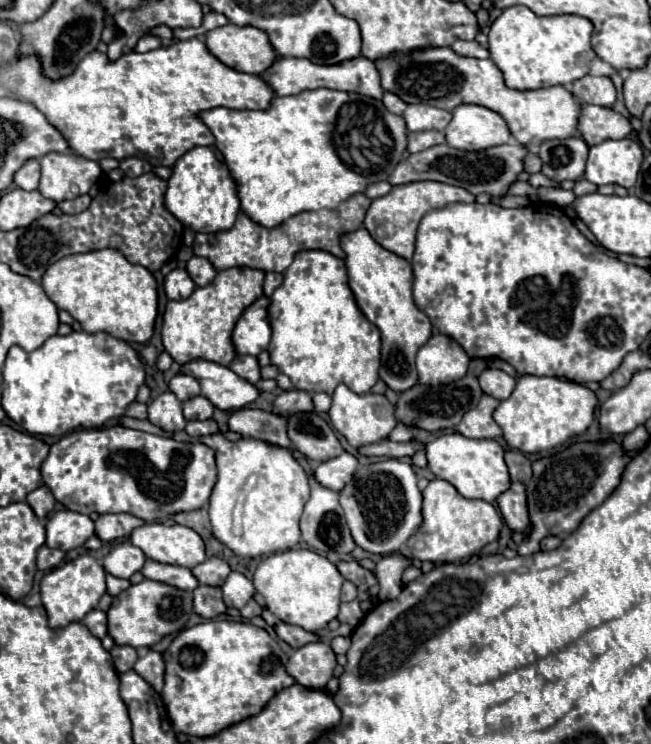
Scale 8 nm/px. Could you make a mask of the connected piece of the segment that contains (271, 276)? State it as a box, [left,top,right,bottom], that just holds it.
[265,272,283,296]

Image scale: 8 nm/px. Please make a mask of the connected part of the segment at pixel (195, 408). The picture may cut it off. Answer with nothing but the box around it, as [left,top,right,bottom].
[183,396,213,420]

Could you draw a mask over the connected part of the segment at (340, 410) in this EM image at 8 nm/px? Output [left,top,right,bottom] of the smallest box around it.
[329,384,397,448]

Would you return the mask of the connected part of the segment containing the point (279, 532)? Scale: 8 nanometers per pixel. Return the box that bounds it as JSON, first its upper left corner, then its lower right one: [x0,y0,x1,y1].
[121,416,309,558]

